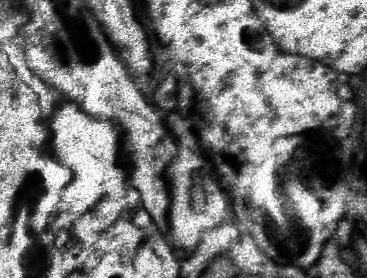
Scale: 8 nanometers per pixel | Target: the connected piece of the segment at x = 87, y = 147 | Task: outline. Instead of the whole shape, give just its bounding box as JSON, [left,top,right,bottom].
[50,101,126,217]

